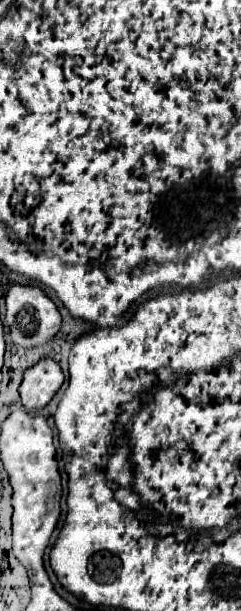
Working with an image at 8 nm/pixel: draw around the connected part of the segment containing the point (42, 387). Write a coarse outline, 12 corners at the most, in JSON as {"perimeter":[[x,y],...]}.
{"perimeter":[[54,359],[24,371],[22,405],[36,411],[62,387],[64,373]]}

